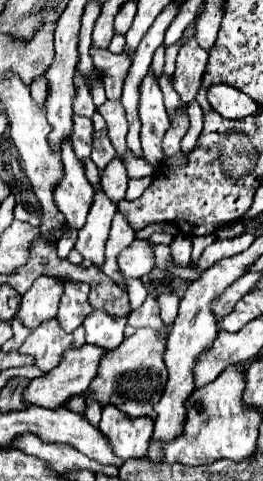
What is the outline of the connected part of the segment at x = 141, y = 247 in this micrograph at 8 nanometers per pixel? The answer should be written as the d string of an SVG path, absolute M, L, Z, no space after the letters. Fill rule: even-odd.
M134 240L128 248L118 254L118 266L128 278L146 276L154 264L154 244L150 240Z

